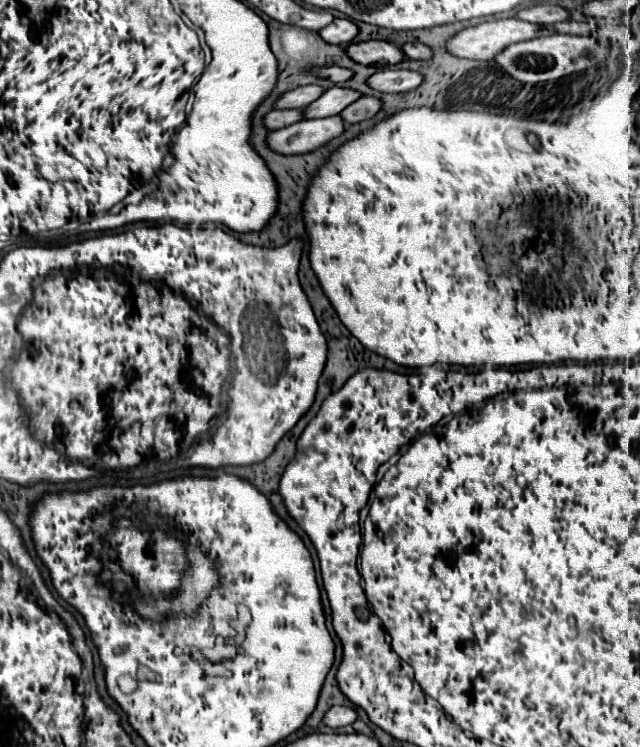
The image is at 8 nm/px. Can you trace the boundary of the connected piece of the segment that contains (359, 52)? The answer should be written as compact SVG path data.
M370 40L370 42L358 42L358 44L348 44L344 46L344 52L348 58L352 58L358 64L364 66L394 66L404 60L400 56L398 46L384 42L384 40Z

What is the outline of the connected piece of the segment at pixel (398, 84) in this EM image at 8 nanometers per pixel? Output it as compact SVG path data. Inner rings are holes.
M382 68L382 70L378 70L376 74L372 74L372 76L366 80L366 84L368 84L372 90L392 94L392 92L410 92L412 88L420 86L420 80L422 80L422 76L420 76L418 72L412 72L412 70Z

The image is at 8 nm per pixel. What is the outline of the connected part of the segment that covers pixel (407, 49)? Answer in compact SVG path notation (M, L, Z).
M420 42L402 44L400 50L402 50L404 56L410 58L410 60L430 60L430 58L432 58L432 50L430 50L426 44L420 44Z

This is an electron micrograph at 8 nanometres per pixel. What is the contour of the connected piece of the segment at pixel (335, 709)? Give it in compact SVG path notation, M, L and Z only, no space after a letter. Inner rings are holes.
M332 706L324 718L322 718L322 724L330 726L330 728L340 728L340 726L348 726L356 720L356 712L348 706Z

